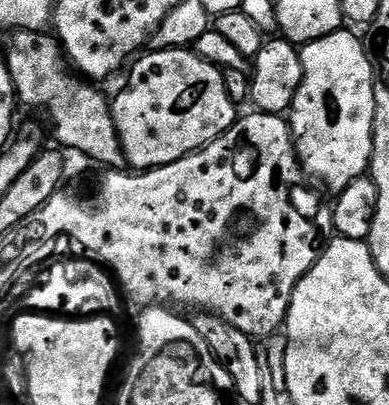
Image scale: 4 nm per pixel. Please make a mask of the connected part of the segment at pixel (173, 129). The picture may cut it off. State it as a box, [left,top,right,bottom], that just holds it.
[112,49,236,172]

